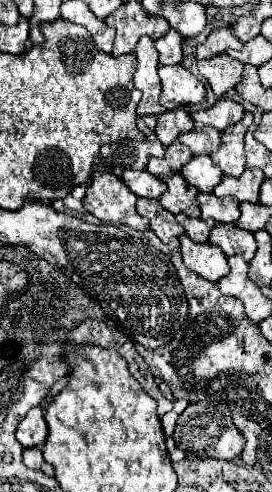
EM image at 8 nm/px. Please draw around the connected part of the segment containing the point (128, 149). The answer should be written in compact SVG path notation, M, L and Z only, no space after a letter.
M139 116L137 126L139 130L147 136L145 142L135 142L135 140L123 140L123 142L113 142L101 148L101 160L103 164L121 176L121 170L125 168L135 168L135 170L145 170L147 160L151 156L163 158L165 146L159 142L155 136L155 116Z

